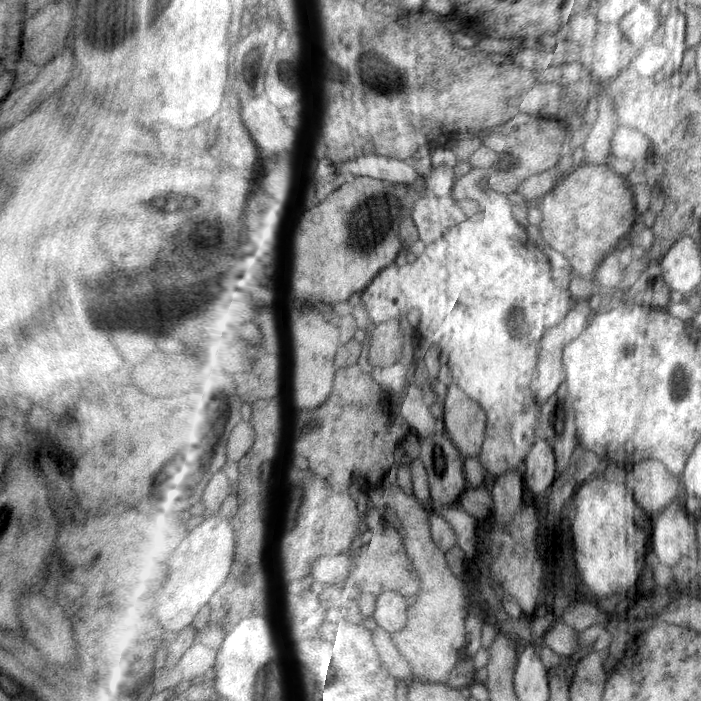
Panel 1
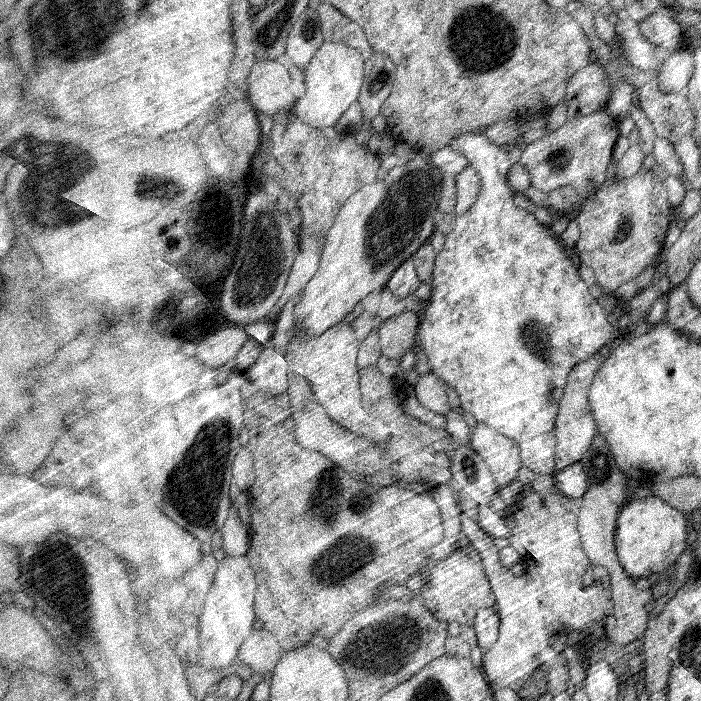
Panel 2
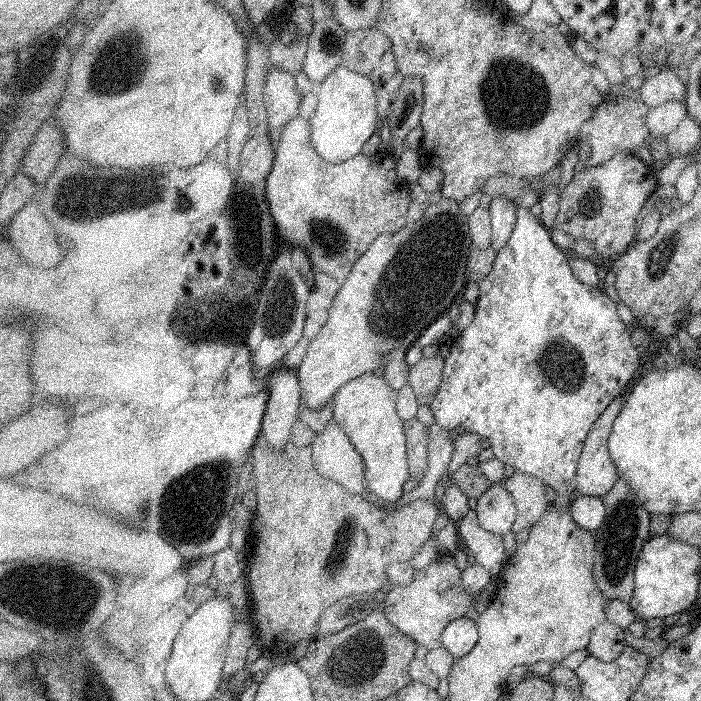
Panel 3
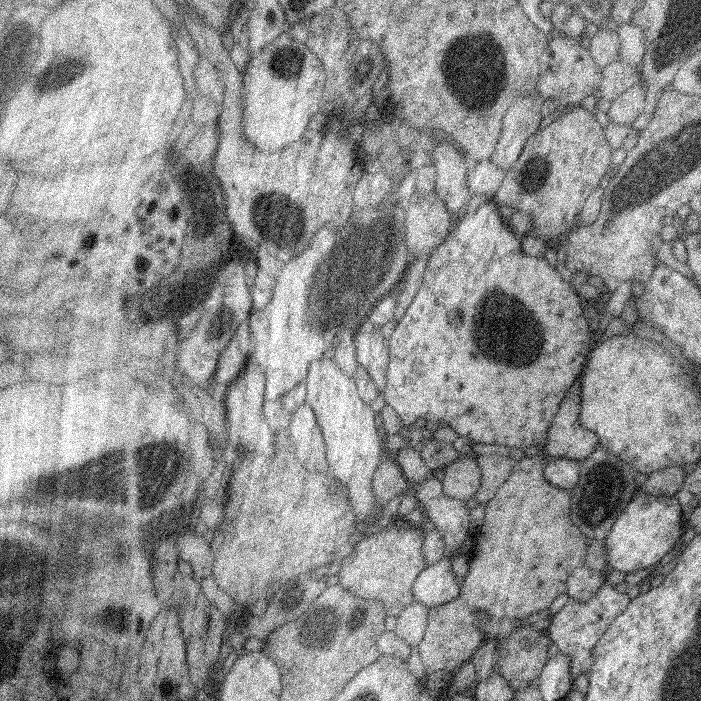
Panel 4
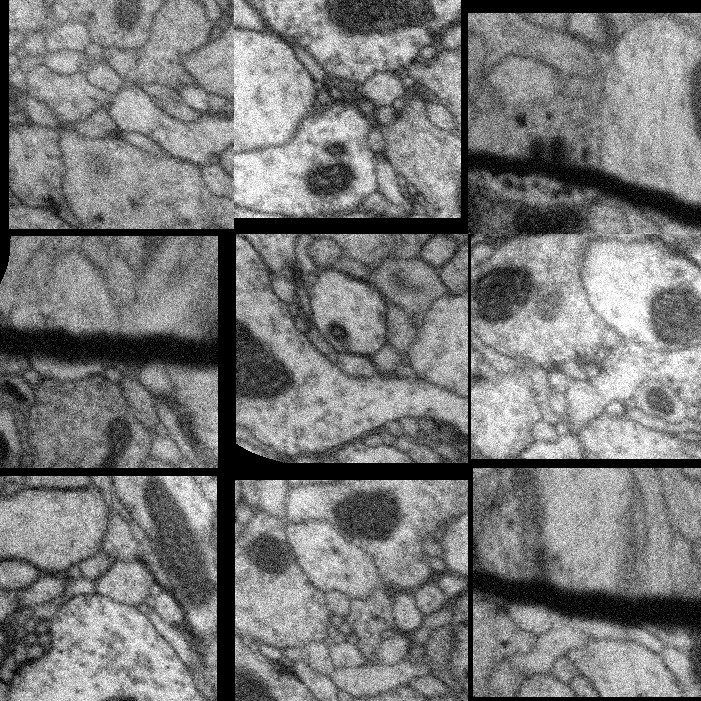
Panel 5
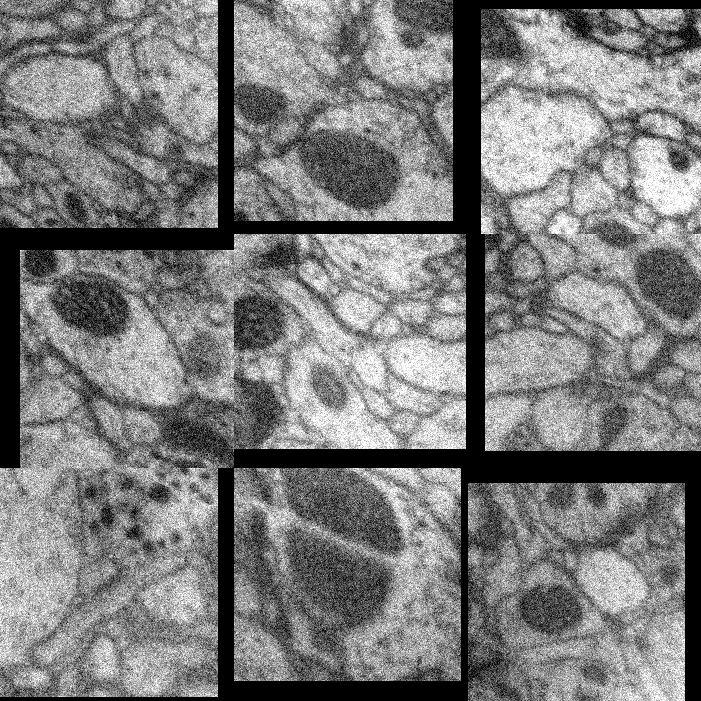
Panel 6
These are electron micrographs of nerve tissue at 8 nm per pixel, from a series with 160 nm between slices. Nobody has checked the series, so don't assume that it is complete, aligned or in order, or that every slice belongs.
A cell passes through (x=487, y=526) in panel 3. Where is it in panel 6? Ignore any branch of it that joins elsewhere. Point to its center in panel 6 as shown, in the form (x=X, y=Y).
(x=526, y=263)

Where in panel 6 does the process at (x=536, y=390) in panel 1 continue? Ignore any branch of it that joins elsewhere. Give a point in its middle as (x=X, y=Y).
(x=531, y=212)

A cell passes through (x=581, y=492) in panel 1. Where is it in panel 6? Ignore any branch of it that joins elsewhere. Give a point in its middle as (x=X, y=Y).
(x=668, y=174)

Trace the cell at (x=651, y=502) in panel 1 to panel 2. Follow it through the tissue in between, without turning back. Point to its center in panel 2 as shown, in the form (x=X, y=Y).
(x=688, y=494)

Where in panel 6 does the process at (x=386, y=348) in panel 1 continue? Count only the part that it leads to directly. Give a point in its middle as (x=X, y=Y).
(x=359, y=309)

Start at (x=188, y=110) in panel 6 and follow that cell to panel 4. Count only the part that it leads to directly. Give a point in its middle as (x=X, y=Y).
(x=521, y=121)

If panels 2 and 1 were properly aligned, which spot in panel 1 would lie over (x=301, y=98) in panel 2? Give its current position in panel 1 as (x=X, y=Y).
(x=278, y=124)

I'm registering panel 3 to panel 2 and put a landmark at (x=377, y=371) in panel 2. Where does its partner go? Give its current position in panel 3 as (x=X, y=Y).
(x=429, y=418)

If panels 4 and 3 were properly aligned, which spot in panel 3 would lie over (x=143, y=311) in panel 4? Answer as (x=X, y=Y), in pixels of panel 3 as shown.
(x=186, y=338)

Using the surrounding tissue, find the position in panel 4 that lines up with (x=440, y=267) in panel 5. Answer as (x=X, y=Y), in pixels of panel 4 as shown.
(x=566, y=468)

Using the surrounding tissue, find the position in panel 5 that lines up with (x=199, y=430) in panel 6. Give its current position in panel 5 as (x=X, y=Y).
(x=545, y=224)

